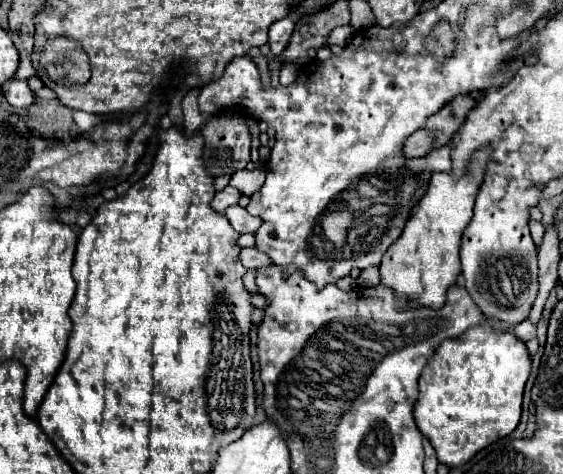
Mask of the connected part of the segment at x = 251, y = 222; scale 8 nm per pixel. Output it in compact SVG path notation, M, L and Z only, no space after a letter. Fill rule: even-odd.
M230 206L226 212L224 212L224 216L228 218L228 222L232 224L232 228L236 230L236 232L240 232L240 234L244 234L244 232L256 232L258 228L260 228L260 218L256 218L256 216L250 216L248 212L246 212L246 208L242 208L242 206Z

